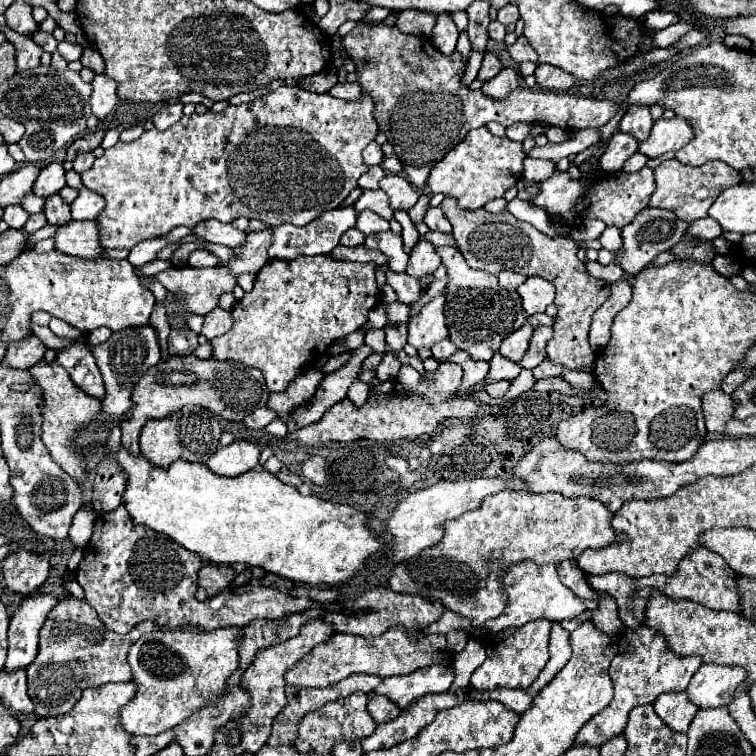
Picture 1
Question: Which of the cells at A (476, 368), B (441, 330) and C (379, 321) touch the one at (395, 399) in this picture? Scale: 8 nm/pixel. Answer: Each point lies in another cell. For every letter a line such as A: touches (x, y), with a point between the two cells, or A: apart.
A: touches (457, 363)
B: apart
C: apart

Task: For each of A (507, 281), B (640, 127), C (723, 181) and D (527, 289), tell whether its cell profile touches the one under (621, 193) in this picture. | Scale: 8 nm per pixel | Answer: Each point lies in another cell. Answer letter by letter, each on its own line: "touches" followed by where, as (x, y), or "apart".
A: apart
B: apart
C: touches (655, 188)
D: apart

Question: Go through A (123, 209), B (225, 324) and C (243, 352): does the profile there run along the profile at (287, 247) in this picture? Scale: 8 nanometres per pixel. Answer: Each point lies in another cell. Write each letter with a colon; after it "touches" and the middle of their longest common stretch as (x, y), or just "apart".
A: touches (308, 222)
B: apart
C: touches (298, 256)

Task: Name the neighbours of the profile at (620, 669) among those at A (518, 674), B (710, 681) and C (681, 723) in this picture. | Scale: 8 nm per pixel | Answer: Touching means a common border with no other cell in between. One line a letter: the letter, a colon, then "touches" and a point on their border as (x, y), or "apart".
A: apart
B: touches (693, 675)
C: touches (666, 692)

